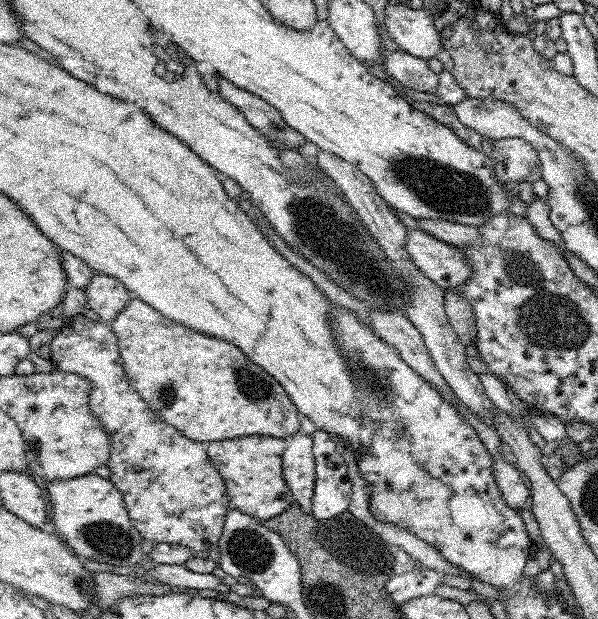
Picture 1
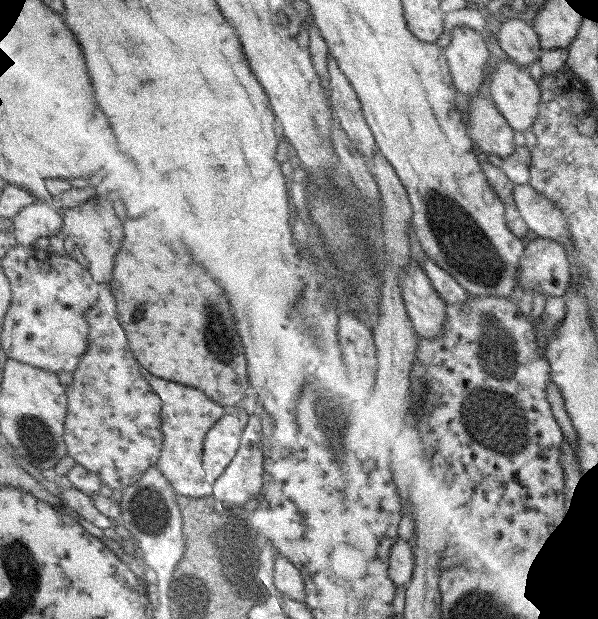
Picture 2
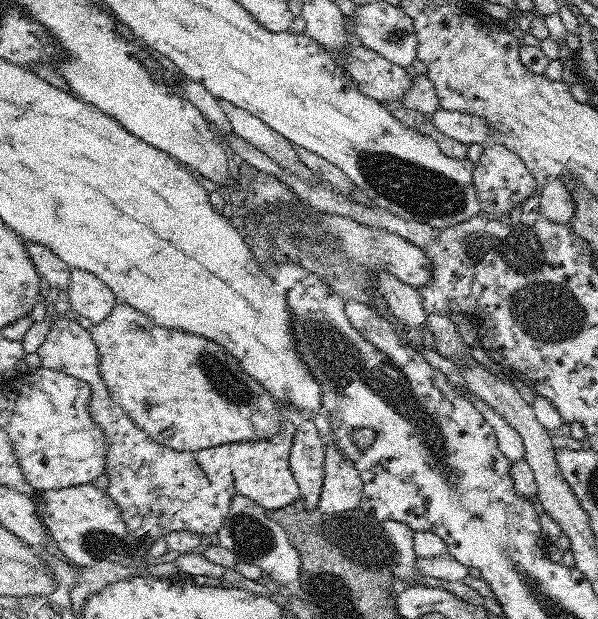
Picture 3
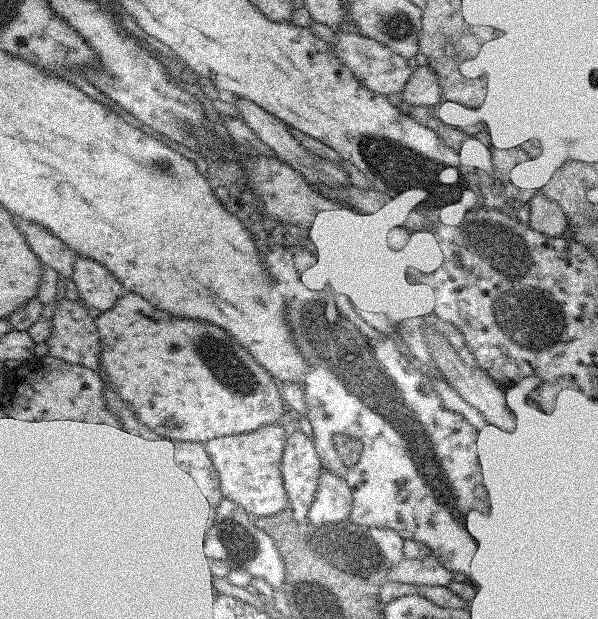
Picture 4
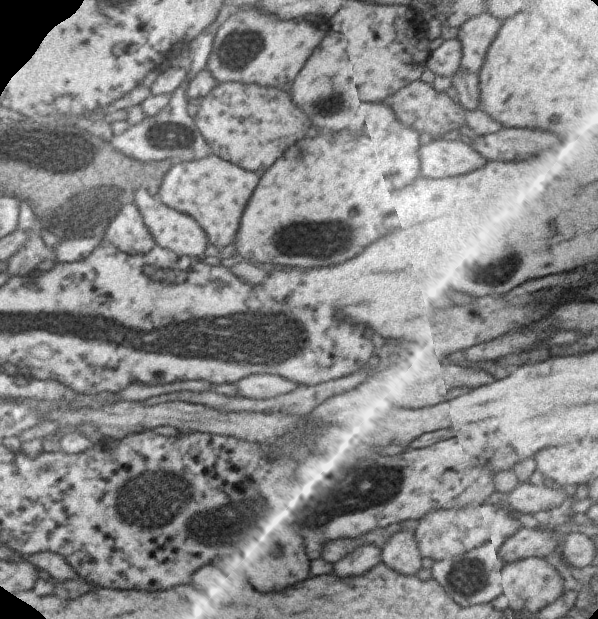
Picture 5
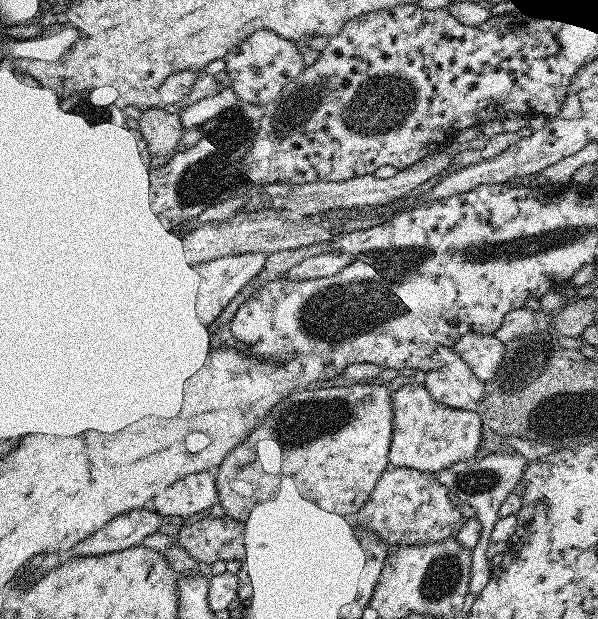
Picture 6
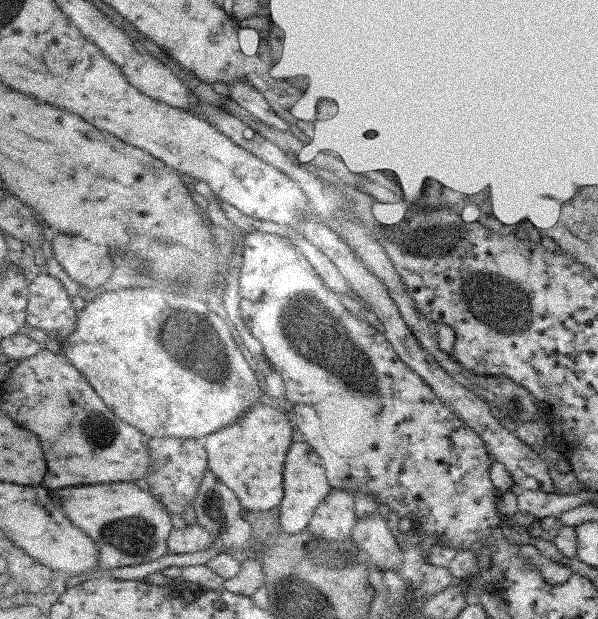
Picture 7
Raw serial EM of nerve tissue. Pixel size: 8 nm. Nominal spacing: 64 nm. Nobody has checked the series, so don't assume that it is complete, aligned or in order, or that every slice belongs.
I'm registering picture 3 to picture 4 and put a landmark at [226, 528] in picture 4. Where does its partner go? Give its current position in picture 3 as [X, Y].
[235, 520]

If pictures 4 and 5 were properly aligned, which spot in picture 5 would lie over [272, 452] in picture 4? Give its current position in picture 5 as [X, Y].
[208, 220]

